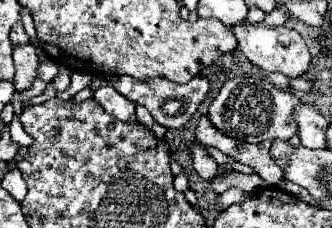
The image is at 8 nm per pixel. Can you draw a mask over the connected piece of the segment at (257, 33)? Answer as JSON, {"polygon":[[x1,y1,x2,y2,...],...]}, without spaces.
{"polygon":[[238,24,234,26,234,34,238,40,240,50,244,52,244,56,256,64,262,70,270,70,270,72,282,72,288,78,298,78,302,76,308,66,310,66,310,52,308,46,304,44,302,36,286,26,264,26,264,24]]}

